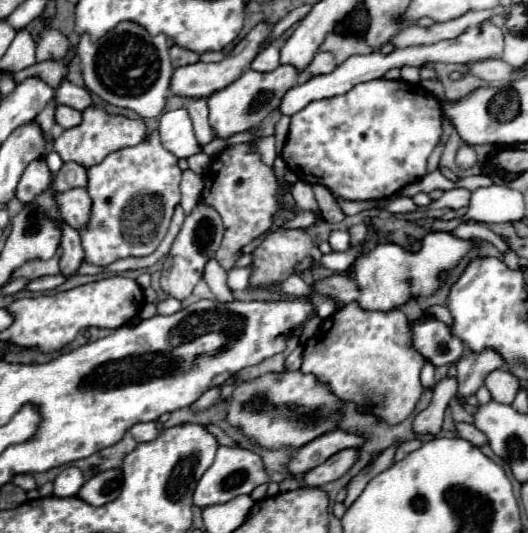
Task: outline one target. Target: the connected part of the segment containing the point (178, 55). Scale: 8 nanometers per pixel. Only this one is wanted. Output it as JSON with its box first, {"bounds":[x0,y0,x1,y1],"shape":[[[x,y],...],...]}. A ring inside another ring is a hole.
{"bounds":[171,46,199,68],"shape":[[[173,46],[171,48],[171,62],[173,62],[173,68],[179,68],[179,66],[199,62],[199,56],[195,52],[191,52],[191,50],[181,48],[181,46]]]}

